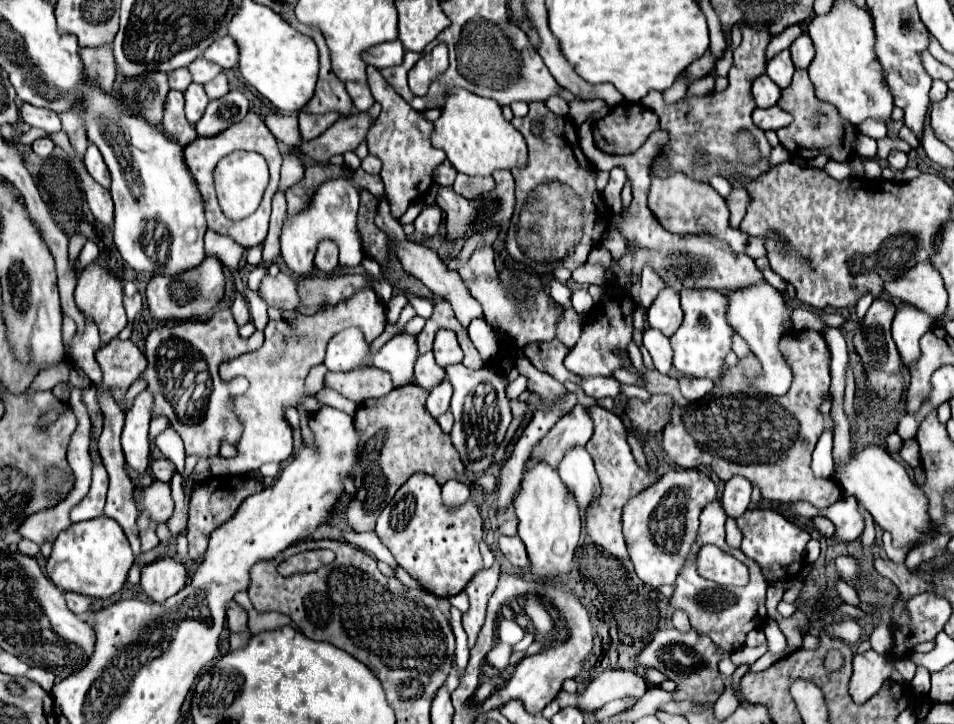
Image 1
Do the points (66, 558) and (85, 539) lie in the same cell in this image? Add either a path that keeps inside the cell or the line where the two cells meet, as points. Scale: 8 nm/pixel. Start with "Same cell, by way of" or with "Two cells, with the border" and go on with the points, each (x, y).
Same cell, by way of (65, 553), (81, 556)

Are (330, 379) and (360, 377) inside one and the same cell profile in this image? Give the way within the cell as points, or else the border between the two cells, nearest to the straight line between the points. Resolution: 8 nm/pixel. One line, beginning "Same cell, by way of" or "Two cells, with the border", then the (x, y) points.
Same cell, by way of (345, 380)

